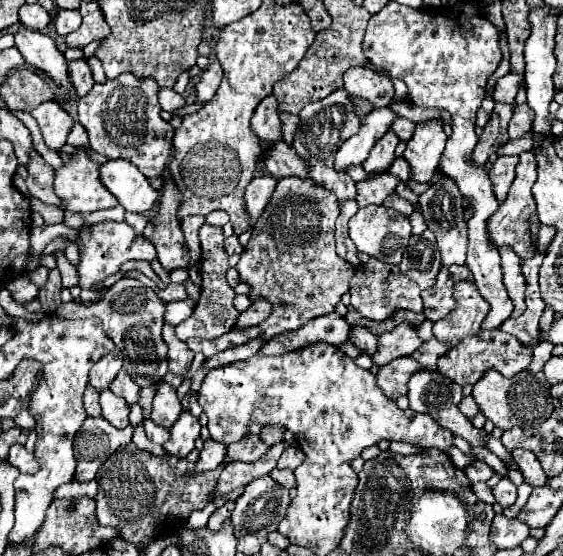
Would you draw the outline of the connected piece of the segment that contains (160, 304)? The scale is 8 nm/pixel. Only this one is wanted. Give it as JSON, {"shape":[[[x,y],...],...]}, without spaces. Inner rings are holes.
{"shape":[[[121,277],[109,289],[105,289],[103,299],[83,305],[83,303],[63,303],[55,309],[55,315],[63,315],[65,319],[81,319],[81,317],[99,317],[103,321],[103,329],[115,345],[121,349],[123,355],[123,369],[135,379],[139,387],[153,385],[167,373],[167,345],[161,339],[163,315],[167,303],[159,299],[159,295],[131,277]]]}

